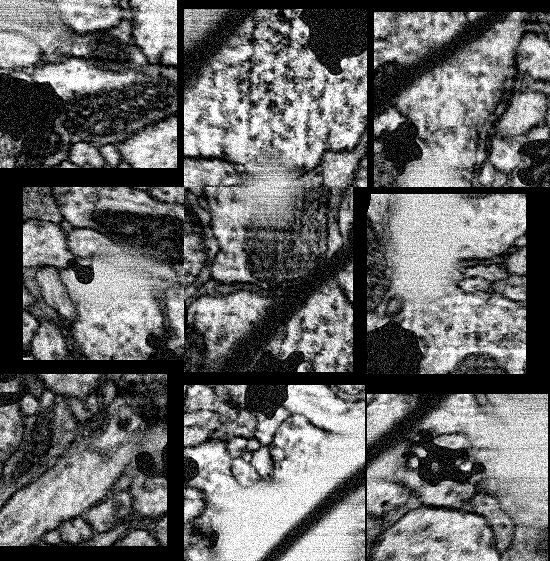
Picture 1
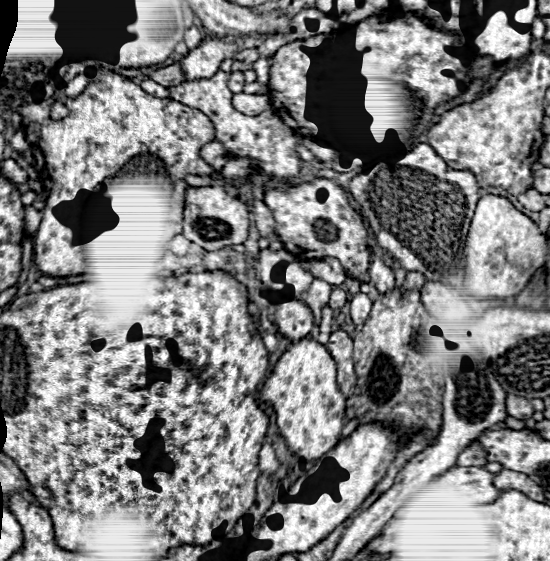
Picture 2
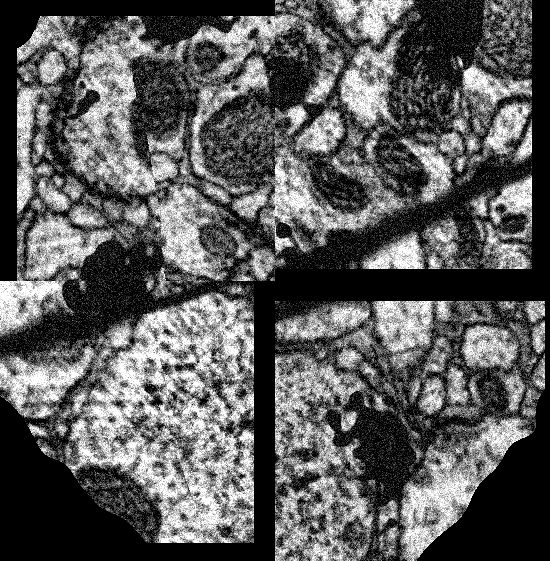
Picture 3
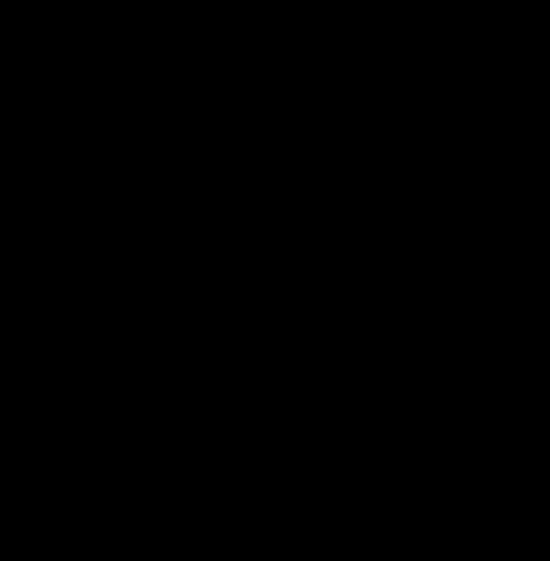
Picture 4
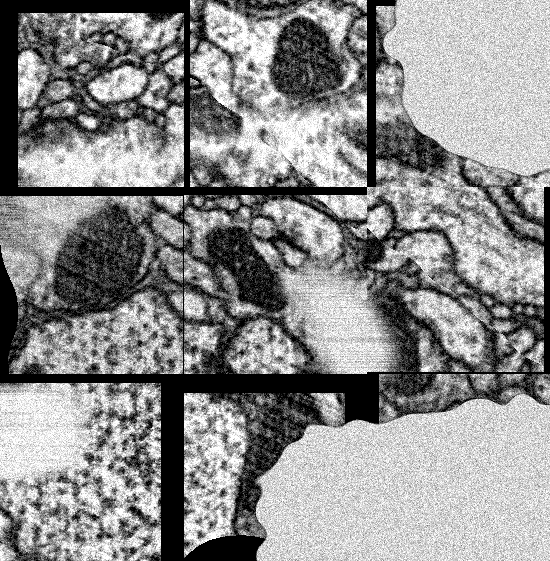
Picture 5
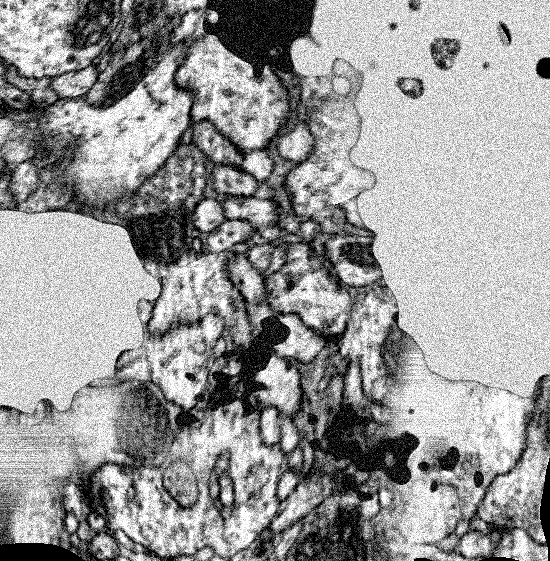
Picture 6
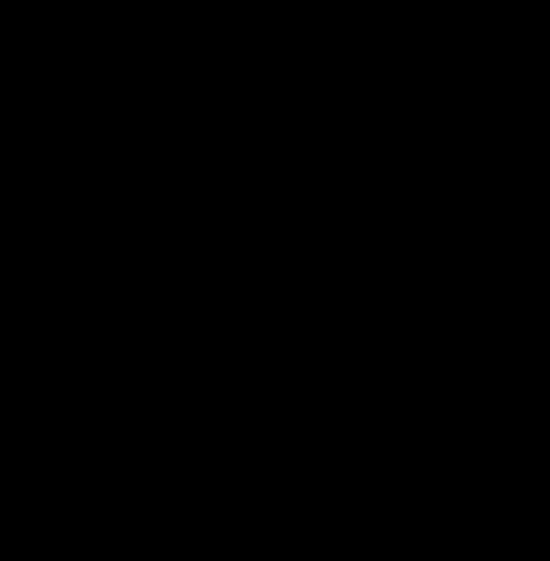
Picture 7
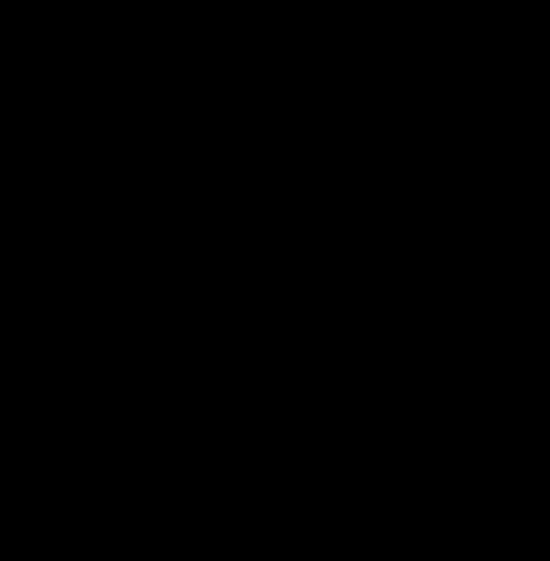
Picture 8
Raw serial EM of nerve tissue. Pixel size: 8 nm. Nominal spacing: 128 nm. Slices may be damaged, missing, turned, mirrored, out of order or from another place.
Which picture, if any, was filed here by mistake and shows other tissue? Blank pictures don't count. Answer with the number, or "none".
none

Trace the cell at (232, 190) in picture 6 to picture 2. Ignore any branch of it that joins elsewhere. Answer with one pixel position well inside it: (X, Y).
(291, 317)

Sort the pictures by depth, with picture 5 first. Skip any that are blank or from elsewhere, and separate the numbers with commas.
5, 1, 2, 3, 6

